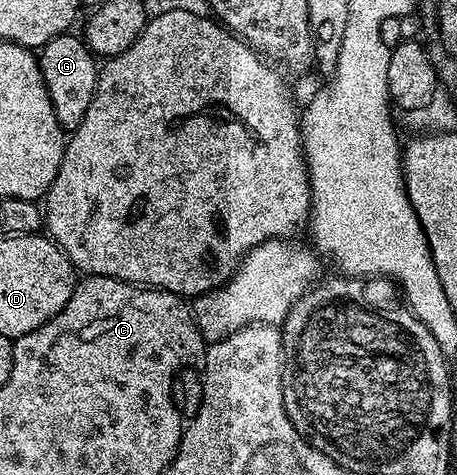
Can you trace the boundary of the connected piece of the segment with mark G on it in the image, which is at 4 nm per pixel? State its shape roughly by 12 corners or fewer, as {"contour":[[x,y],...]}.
{"contour":[[74,32],[37,55],[63,131],[80,128],[99,63]]}

